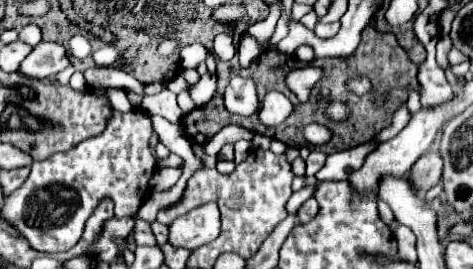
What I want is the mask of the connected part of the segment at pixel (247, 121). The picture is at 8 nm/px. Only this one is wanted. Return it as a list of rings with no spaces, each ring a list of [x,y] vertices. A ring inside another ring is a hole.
[[[217,99],[209,101],[203,109],[195,109],[195,111],[191,111],[191,113],[183,119],[183,129],[185,129],[185,133],[187,133],[187,137],[189,137],[191,143],[205,143],[205,141],[211,139],[217,131],[221,131],[221,127],[231,125],[231,123],[243,125],[243,127],[251,129],[253,133],[263,133],[263,135],[273,135],[273,137],[277,135],[277,129],[263,127],[263,125],[257,121],[257,117],[239,117],[239,115],[231,115],[231,113],[225,109],[224,100],[223,105],[217,105]]]

